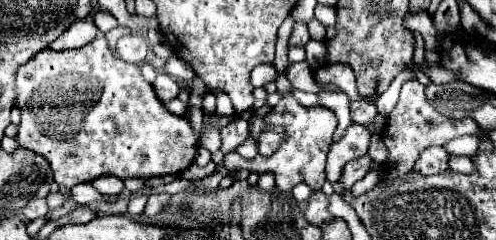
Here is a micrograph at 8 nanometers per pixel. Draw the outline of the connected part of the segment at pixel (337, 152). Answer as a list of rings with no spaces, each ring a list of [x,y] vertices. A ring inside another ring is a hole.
[[[351,124],[347,134],[331,146],[327,154],[327,180],[331,184],[335,184],[341,178],[343,166],[347,162],[367,154],[370,140],[371,134],[365,130],[365,126]]]

